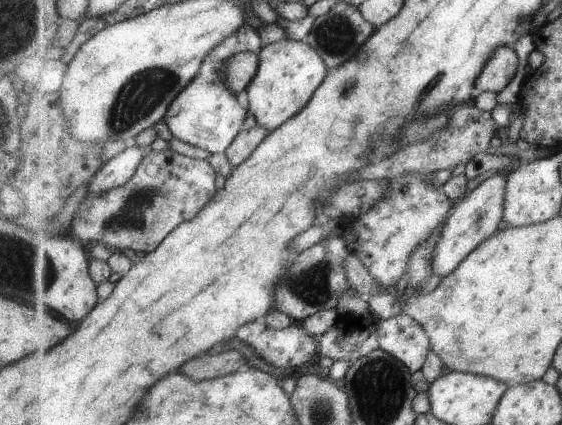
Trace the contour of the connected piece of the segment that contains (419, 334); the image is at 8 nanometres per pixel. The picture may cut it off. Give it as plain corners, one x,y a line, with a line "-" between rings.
400,313
381,320
380,347
400,359
411,371
422,370
432,351
431,337
424,326
410,315

